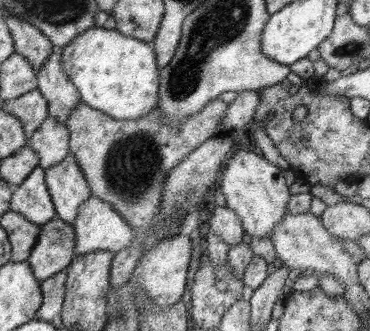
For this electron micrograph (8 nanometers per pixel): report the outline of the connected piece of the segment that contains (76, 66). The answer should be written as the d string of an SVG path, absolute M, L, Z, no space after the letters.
M93 26L77 34L77 37L63 47L62 68L69 81L76 87L80 99L93 109L102 111L118 120L134 120L149 113L158 105L160 71L155 49L150 42L133 39L115 29Z

